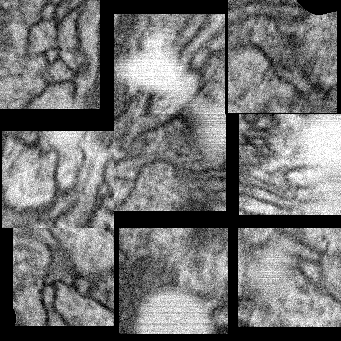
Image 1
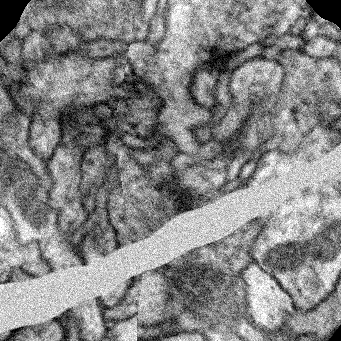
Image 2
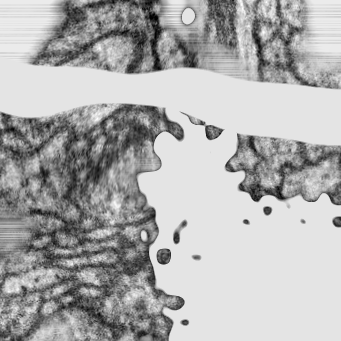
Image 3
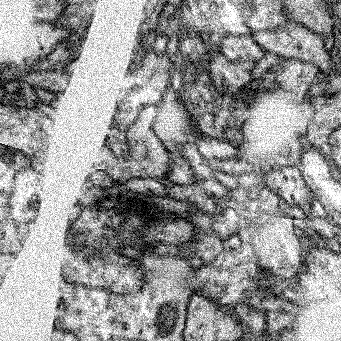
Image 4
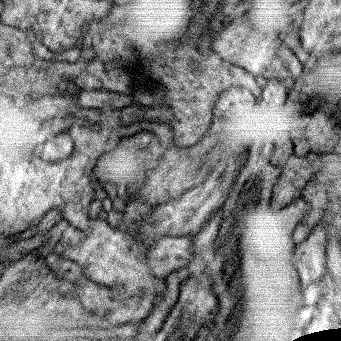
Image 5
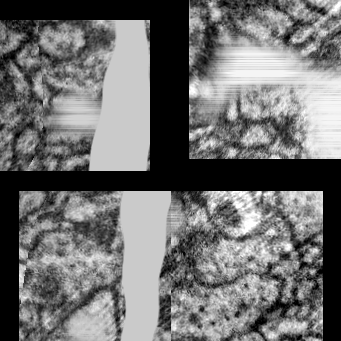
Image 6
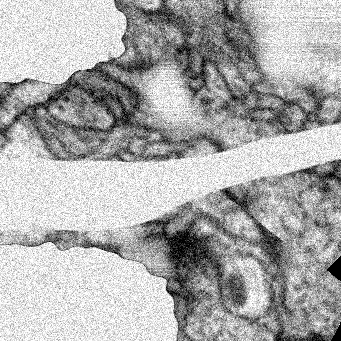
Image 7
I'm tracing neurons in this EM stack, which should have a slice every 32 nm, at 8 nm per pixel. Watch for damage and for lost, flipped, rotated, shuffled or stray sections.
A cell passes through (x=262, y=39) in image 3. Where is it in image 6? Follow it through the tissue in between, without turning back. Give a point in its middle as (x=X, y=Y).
(x=94, y=76)

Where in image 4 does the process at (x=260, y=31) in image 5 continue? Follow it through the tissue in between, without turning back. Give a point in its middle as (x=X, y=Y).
(x=275, y=246)

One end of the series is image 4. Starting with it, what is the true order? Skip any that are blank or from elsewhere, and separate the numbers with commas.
4, 6, 7, 2, 5, 1, 3

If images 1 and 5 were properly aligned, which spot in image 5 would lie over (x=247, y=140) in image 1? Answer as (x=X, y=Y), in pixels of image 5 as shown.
(x=103, y=187)

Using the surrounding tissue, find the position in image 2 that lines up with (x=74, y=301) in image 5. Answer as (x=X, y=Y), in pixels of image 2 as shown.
(x=76, y=25)

